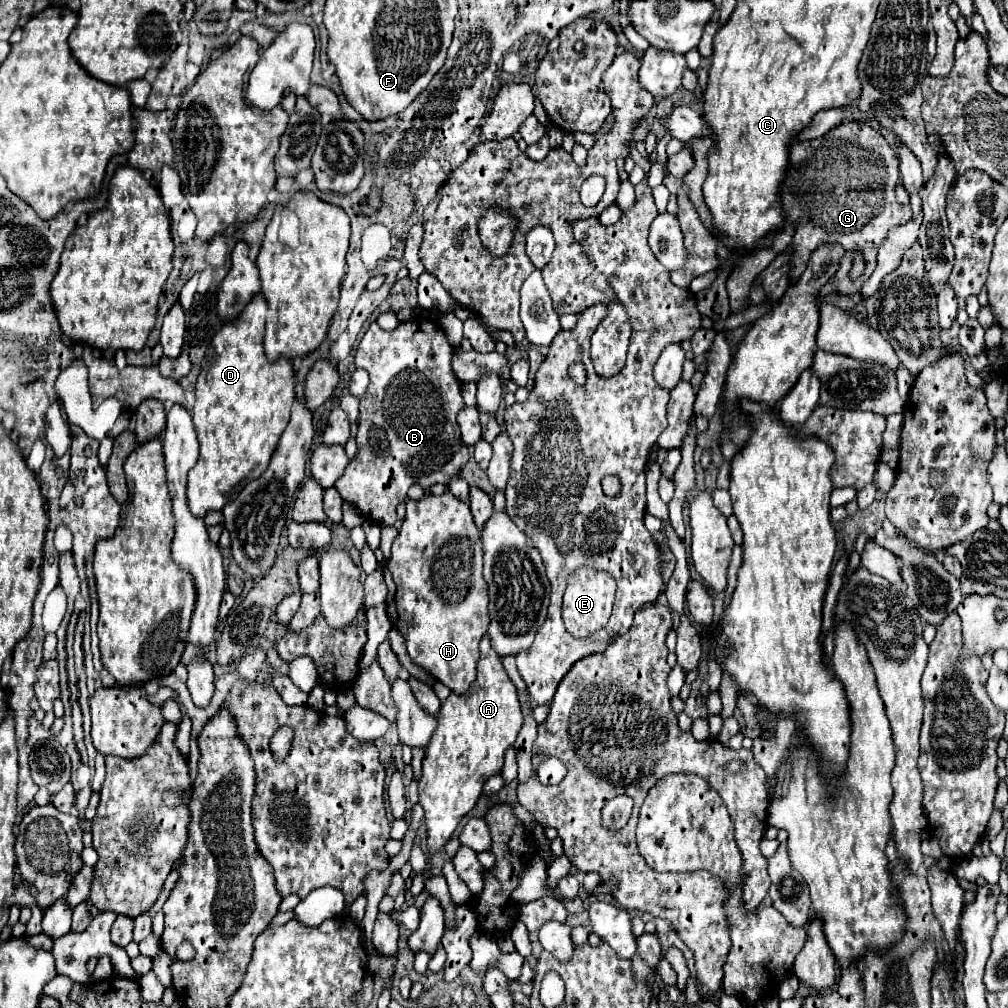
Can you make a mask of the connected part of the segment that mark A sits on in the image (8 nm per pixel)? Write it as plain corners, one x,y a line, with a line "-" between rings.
490,637
480,641
478,677
466,695
450,693
440,705
438,725
426,747
424,775
418,785
420,805
424,807
424,825
428,827
428,851
444,849
460,819
476,805
482,785
488,777
502,771
504,751
514,745
522,713
516,697
516,687
502,667
502,657
492,649

